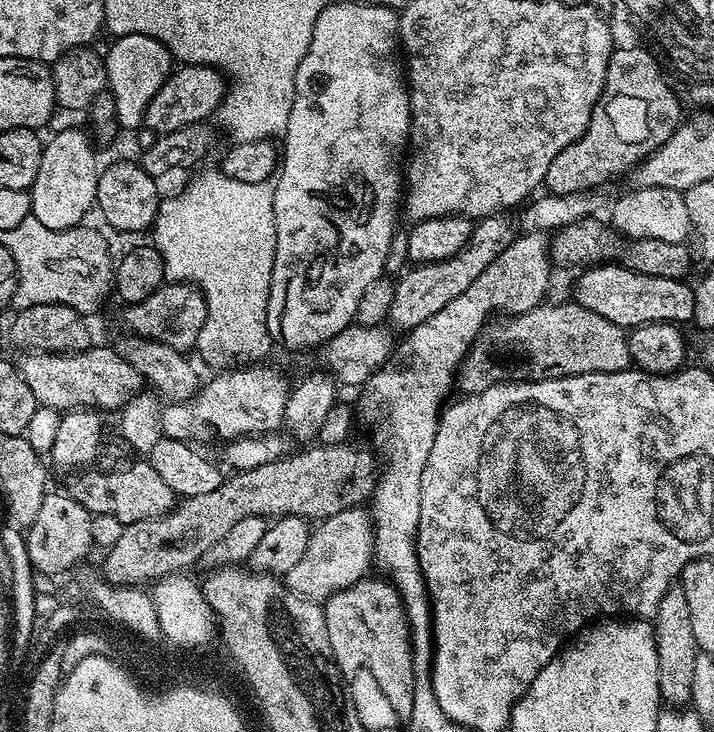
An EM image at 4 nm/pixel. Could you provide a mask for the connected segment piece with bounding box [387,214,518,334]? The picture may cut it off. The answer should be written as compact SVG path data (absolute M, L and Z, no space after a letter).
M497 214L477 219L472 237L458 254L438 262L409 267L395 281L394 303L390 305L387 323L393 329L401 328L401 333L407 334L413 328L422 326L426 318L431 318L433 314L438 314L438 310L443 310L450 302L454 302L454 298L458 298L462 290L467 290L478 279L478 274L482 274L482 270L486 270L486 266L490 266L490 262L494 262L494 258L498 258L498 254L502 254L502 250L506 250L506 246L510 246L516 239L517 229L513 221L511 224L506 217L507 215Z

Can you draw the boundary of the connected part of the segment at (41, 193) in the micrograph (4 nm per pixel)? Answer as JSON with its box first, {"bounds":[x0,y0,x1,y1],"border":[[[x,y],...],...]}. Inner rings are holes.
{"bounds":[30,128,100,230],"border":[[[72,128],[53,133],[44,144],[41,165],[38,166],[38,175],[32,183],[30,194],[32,216],[50,230],[66,230],[81,225],[89,210],[95,207],[100,165],[98,166],[94,156],[91,137],[84,132],[83,129]]]}

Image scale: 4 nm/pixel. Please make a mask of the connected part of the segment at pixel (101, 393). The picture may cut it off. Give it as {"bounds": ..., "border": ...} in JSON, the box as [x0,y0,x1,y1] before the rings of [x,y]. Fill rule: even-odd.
{"bounds":[18,346,146,414],"border":[[[93,346],[85,350],[85,352],[38,352],[28,350],[23,353],[24,356],[18,360],[20,376],[30,386],[31,393],[37,400],[41,409],[53,408],[56,414],[65,412],[75,412],[78,408],[91,408],[101,414],[109,414],[108,412],[119,413],[125,408],[131,399],[142,392],[146,381],[142,374],[138,374],[138,370],[134,370],[134,366],[130,366],[130,362],[126,362],[126,358],[122,358],[115,347],[99,348]]]}

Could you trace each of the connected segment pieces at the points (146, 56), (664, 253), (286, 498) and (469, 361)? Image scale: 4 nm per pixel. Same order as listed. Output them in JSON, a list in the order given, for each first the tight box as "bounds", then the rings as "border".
[{"bounds":[104,35,174,130],"border":[[[149,35],[119,36],[112,43],[114,44],[104,54],[108,90],[115,102],[119,125],[123,129],[136,130],[143,125],[146,106],[172,73],[174,57],[164,44]]]},{"bounds":[548,218,694,280],"border":[[[589,218],[574,222],[565,228],[557,228],[548,245],[551,263],[557,269],[576,267],[579,269],[581,266],[595,266],[615,261],[618,258],[619,264],[624,268],[629,268],[631,272],[675,280],[684,280],[687,277],[688,267],[694,264],[694,257],[687,243],[620,239],[605,221],[604,224],[600,218]]]},{"bounds":[103,443,378,587],"border":[[[352,443],[308,446],[305,447],[308,448],[305,452],[294,453],[293,451],[291,454],[281,456],[278,460],[271,460],[262,466],[254,466],[254,470],[233,471],[232,477],[223,479],[218,489],[207,494],[185,497],[166,515],[125,525],[121,537],[105,553],[103,579],[109,584],[133,587],[185,571],[190,564],[201,561],[206,550],[220,538],[225,537],[231,527],[242,518],[300,516],[307,522],[319,522],[334,514],[342,514],[342,510],[361,507],[371,497],[376,485],[378,464],[367,447],[366,449],[359,448],[358,445]]]},{"bounds":[455,302,631,394],"border":[[[545,302],[529,312],[489,319],[471,350],[464,355],[456,373],[455,387],[461,393],[471,394],[495,384],[521,380],[560,380],[564,376],[591,372],[622,372],[631,364],[625,329],[578,303]]]}]

